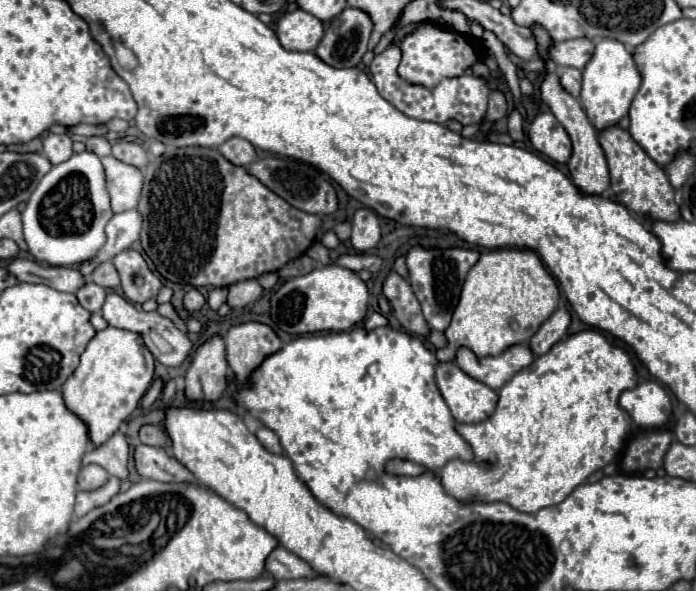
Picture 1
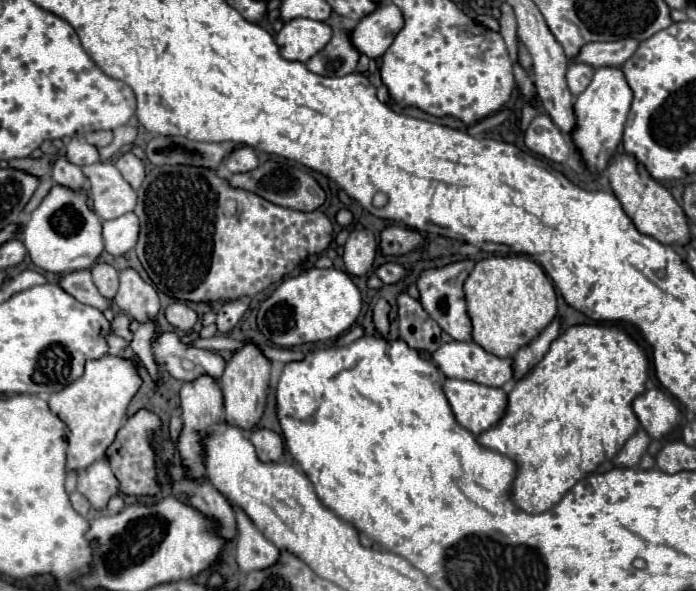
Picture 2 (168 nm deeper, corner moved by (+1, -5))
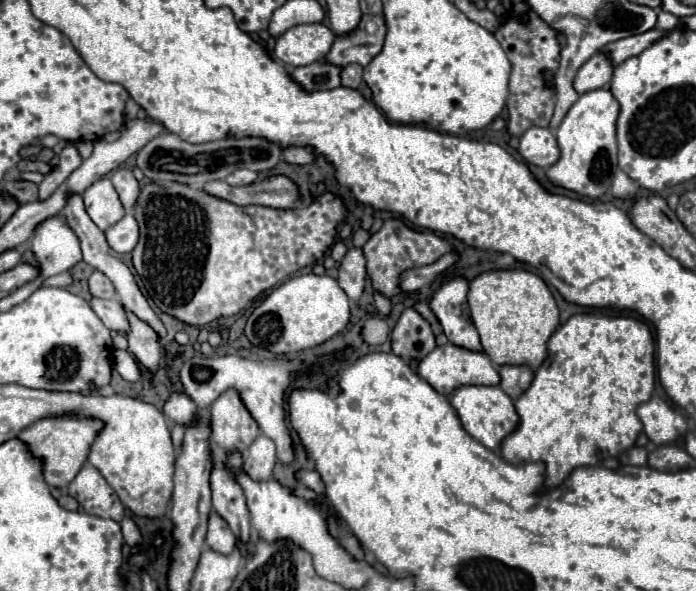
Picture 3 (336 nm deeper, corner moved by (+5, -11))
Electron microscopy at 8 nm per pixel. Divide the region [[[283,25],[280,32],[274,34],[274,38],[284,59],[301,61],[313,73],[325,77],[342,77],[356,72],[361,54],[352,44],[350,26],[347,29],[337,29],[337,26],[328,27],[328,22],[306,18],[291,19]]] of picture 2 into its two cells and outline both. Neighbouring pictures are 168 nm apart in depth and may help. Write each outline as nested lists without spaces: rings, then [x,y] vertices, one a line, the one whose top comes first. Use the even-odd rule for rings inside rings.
[[[291,19],[274,34],[279,51],[284,59],[305,63],[330,42],[334,27],[330,23],[313,19]]]
[[[347,26],[347,29],[334,27],[330,42],[306,62],[306,67],[325,77],[342,77],[356,72],[361,54],[352,44],[351,34],[350,26]]]

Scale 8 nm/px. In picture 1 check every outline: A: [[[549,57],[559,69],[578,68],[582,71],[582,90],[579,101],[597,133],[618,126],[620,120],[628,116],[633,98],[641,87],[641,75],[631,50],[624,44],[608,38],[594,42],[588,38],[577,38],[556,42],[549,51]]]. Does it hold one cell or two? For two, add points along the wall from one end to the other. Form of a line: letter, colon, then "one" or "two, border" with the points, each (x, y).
A: two, border (595, 42), (592, 55), (582, 68), (582, 71)

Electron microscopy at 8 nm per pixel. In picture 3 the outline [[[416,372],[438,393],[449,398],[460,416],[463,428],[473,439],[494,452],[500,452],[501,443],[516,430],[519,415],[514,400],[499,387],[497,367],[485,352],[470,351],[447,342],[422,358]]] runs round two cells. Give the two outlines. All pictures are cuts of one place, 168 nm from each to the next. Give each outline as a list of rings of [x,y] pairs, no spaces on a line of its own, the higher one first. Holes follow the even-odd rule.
[[[450,342],[435,347],[426,357],[419,361],[417,374],[424,378],[438,393],[449,398],[458,387],[467,385],[499,385],[500,377],[495,364],[483,351],[470,351],[457,347]]]
[[[467,385],[458,387],[449,397],[450,404],[460,416],[463,428],[473,439],[494,452],[500,452],[501,443],[516,430],[519,415],[514,400],[499,385]]]

